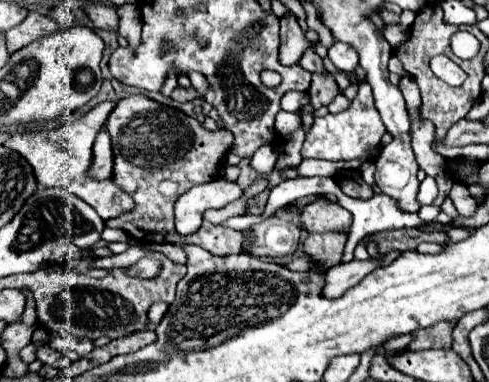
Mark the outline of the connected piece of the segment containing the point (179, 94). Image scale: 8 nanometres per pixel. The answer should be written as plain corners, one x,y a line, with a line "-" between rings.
175,88
175,90
173,90
173,94
171,94
171,98
173,98
173,100
177,100
177,102
189,102
189,100
199,98
199,94
195,92
195,88
189,88
189,90

